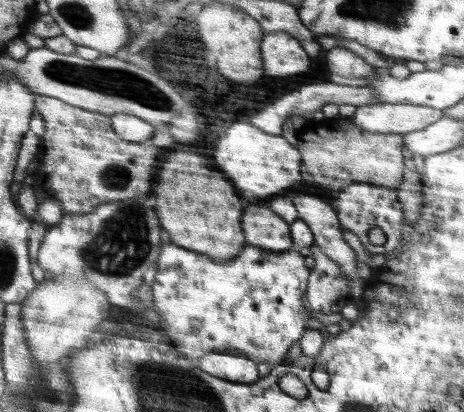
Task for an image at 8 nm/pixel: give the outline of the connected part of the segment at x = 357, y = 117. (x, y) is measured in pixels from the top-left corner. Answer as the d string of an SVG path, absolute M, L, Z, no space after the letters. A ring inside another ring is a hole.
M378 103L356 108L352 120L356 126L373 133L406 135L424 130L443 115L442 111L428 106Z

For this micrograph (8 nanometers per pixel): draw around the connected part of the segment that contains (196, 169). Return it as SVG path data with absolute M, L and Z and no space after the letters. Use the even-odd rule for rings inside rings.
M178 150L170 154L160 168L156 180L158 192L158 210L164 222L164 228L172 234L172 240L178 246L188 246L216 262L230 262L246 246L240 218L242 204L232 188L232 182L224 172L216 170L212 160L196 150Z

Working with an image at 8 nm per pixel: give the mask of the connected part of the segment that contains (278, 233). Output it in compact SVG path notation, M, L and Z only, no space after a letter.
M248 206L244 210L244 234L248 234L248 244L266 250L280 252L292 246L288 221L274 214L264 206Z

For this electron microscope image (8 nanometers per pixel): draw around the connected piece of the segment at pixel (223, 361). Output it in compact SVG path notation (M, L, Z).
M210 353L202 358L202 368L235 383L253 383L260 378L257 364L240 353Z

